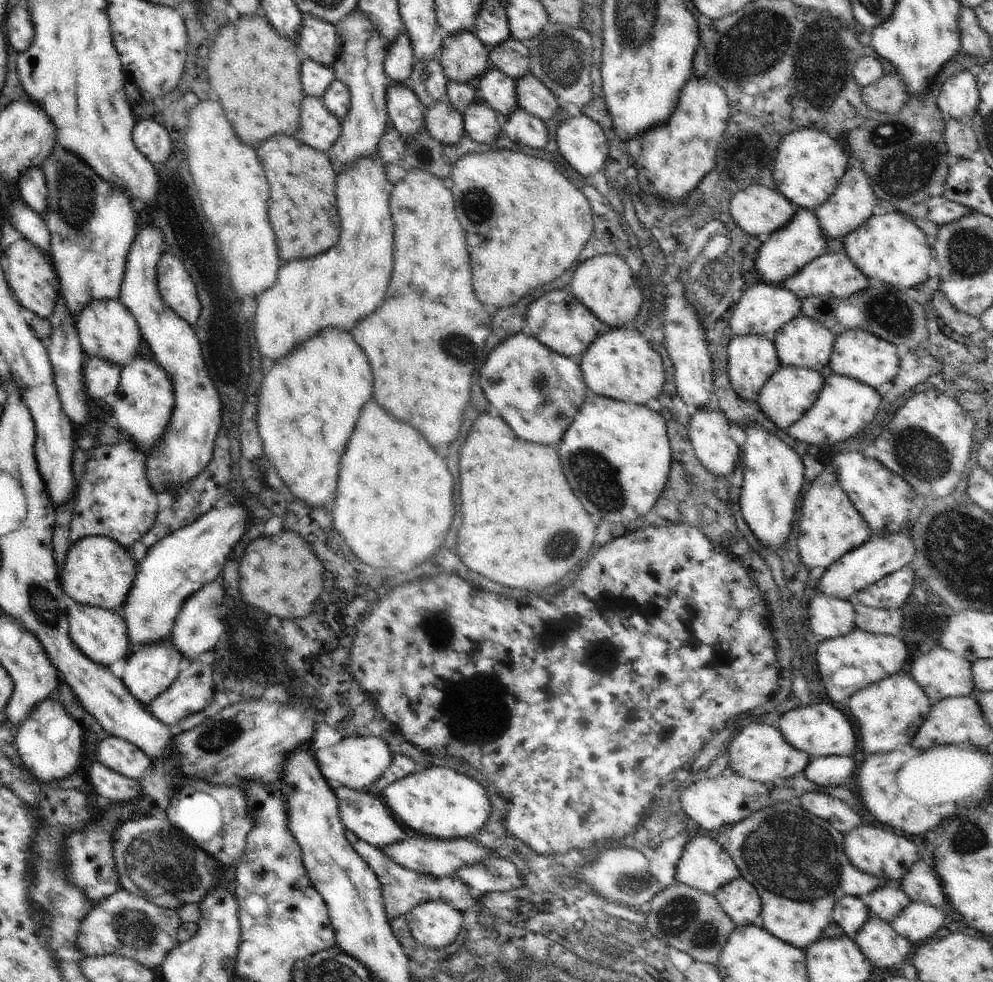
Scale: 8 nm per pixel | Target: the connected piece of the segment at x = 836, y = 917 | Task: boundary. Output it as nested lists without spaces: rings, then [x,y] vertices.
[[[846,895],[834,905],[831,920],[836,922],[844,930],[847,937],[854,941],[860,928],[868,922],[870,914],[865,898]]]

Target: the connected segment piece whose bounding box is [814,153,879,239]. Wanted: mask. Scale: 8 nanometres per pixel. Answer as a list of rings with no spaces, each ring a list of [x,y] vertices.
[[[848,153],[848,156],[848,168],[840,180],[838,190],[814,211],[827,239],[848,236],[850,232],[862,226],[873,214],[877,213],[879,209],[878,198],[870,188],[868,176],[862,170],[862,162],[854,156],[854,153]]]

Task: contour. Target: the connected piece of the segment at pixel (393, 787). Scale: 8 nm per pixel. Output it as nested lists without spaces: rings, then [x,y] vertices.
[[[440,762],[432,767],[420,767],[416,773],[393,782],[382,791],[382,796],[383,802],[400,823],[424,837],[436,839],[471,838],[475,832],[482,830],[492,814],[492,804],[484,784]]]

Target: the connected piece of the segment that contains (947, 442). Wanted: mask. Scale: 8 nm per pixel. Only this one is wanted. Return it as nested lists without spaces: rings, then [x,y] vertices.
[[[929,390],[915,394],[897,410],[894,418],[887,424],[882,433],[876,437],[874,459],[881,462],[888,470],[909,482],[920,494],[926,498],[944,498],[954,492],[956,484],[968,472],[966,464],[970,460],[971,449],[977,444],[972,438],[976,426],[977,414],[968,412],[949,394],[942,394],[937,390]]]

